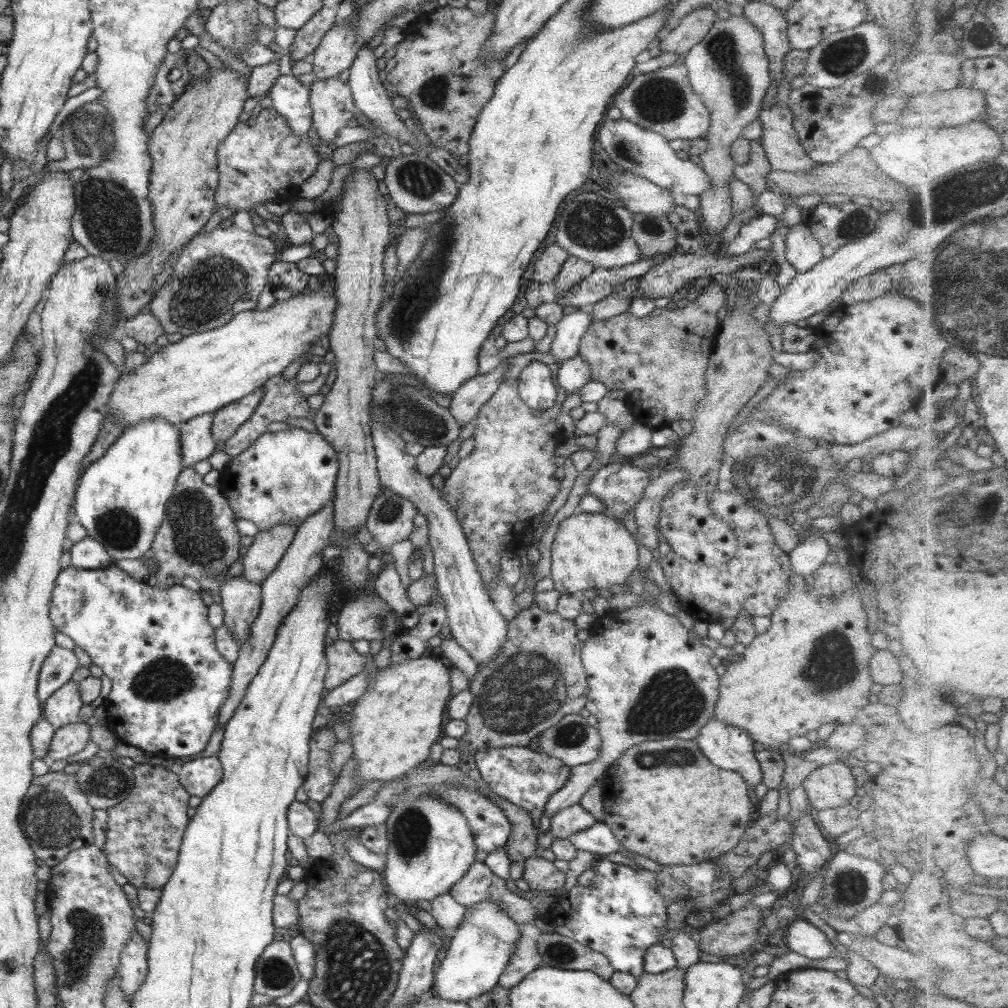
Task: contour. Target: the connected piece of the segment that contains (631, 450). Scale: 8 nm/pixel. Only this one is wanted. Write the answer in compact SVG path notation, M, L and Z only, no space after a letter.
M634 422L627 429L624 429L617 442L619 460L628 461L649 453L652 450L653 431L654 428L639 422Z

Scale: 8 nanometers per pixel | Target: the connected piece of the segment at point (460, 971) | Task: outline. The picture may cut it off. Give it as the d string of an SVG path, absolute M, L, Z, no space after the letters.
M492 899L481 900L471 907L466 908L462 922L450 932L450 946L440 964L436 969L435 979L432 989L436 990L434 997L440 997L452 1002L466 1002L470 998L479 997L483 992L488 992L491 988L499 984L499 978L502 976L504 969L510 962L510 957L516 951L516 944L520 940L522 933L518 929L518 923L515 923L510 915Z

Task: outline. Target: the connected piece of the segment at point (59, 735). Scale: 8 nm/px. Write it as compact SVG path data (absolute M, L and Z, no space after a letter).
M84 722L58 728L52 738L46 760L49 763L55 760L66 760L69 756L83 751L90 740L89 725Z

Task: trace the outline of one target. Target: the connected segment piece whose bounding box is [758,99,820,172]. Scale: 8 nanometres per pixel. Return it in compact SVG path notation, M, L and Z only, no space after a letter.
M774 99L771 107L760 111L758 118L763 124L761 143L763 144L772 170L784 172L810 172L820 164L815 160L812 160L807 155L802 144L800 144L799 136L795 131L795 127L792 126L793 112L791 109L788 107L780 107L780 105L776 104L777 102Z

